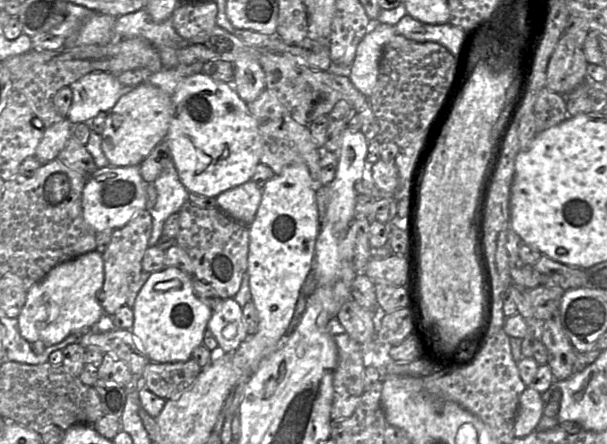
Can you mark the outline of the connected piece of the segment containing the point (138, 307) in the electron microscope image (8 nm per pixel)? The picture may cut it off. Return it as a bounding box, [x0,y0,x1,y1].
[131,267,213,363]

